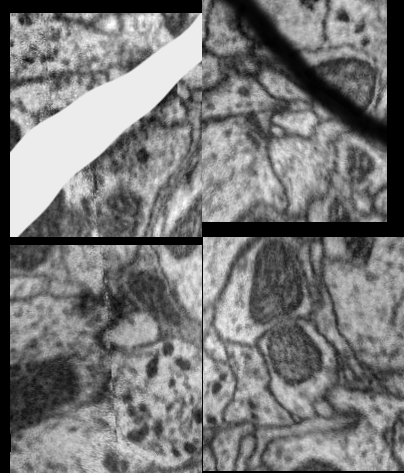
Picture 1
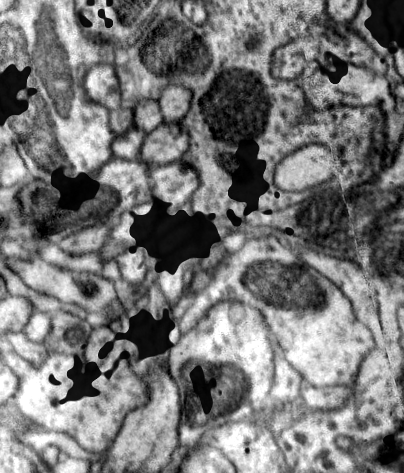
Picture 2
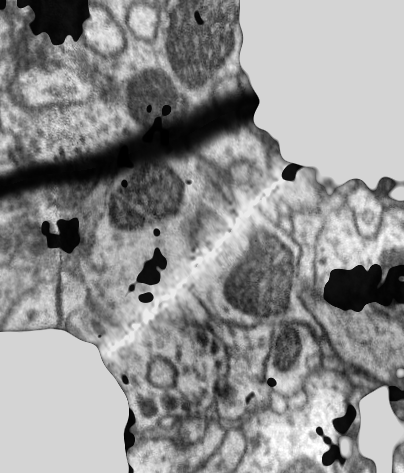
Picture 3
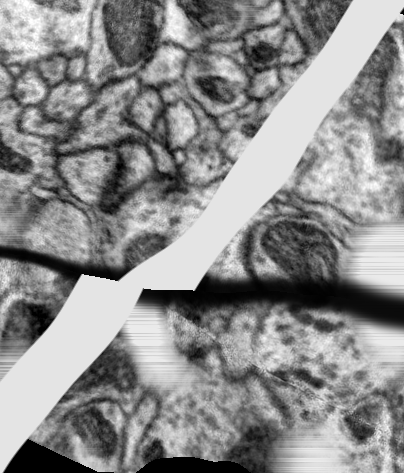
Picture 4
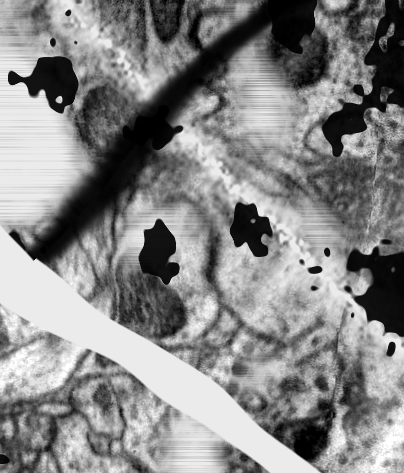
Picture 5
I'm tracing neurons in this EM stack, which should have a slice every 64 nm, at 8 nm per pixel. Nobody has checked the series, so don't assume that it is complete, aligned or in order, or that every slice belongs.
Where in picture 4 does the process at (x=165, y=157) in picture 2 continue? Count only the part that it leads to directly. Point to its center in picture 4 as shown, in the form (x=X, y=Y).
(x=65, y=101)

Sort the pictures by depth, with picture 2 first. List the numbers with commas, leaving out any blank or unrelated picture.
2, 5, 3, 4, 1

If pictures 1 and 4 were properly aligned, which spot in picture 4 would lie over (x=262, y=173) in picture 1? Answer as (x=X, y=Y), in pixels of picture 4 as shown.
(x=206, y=191)

